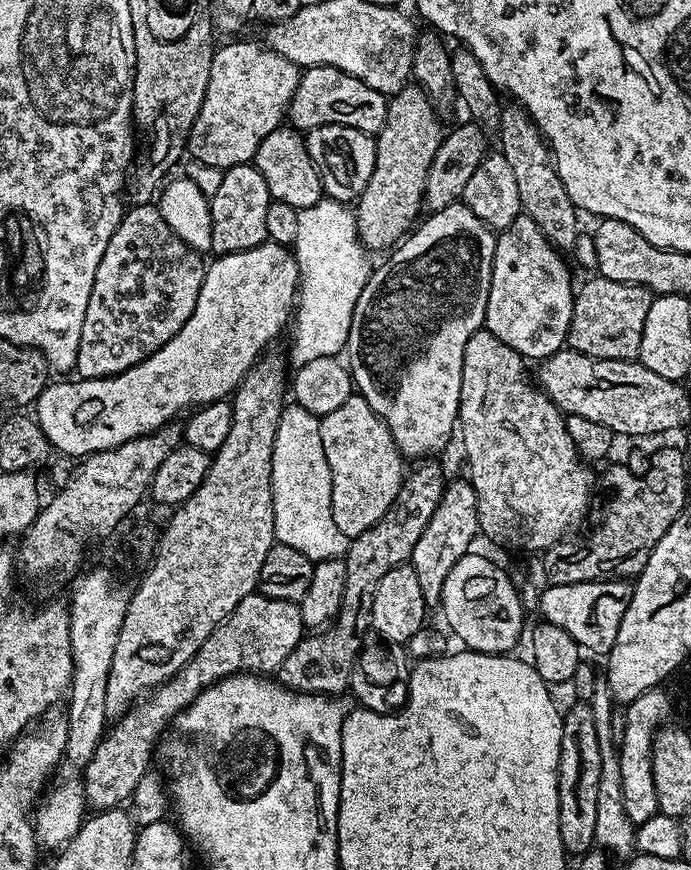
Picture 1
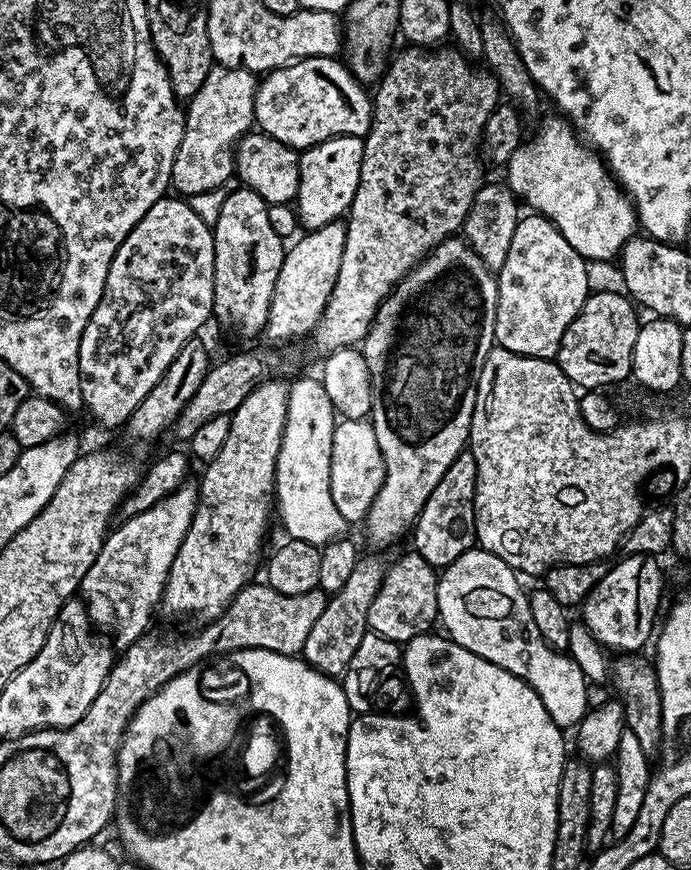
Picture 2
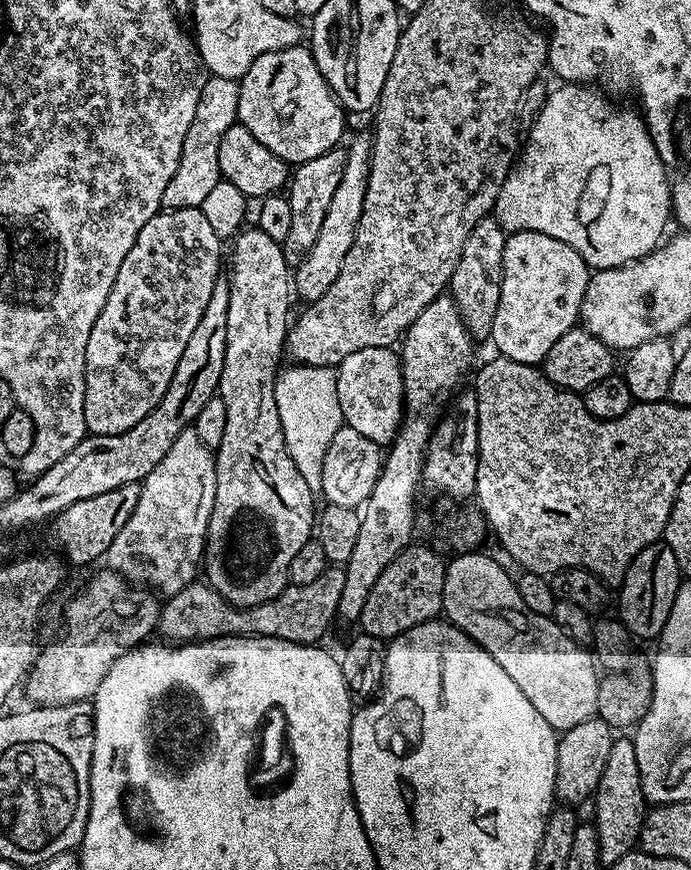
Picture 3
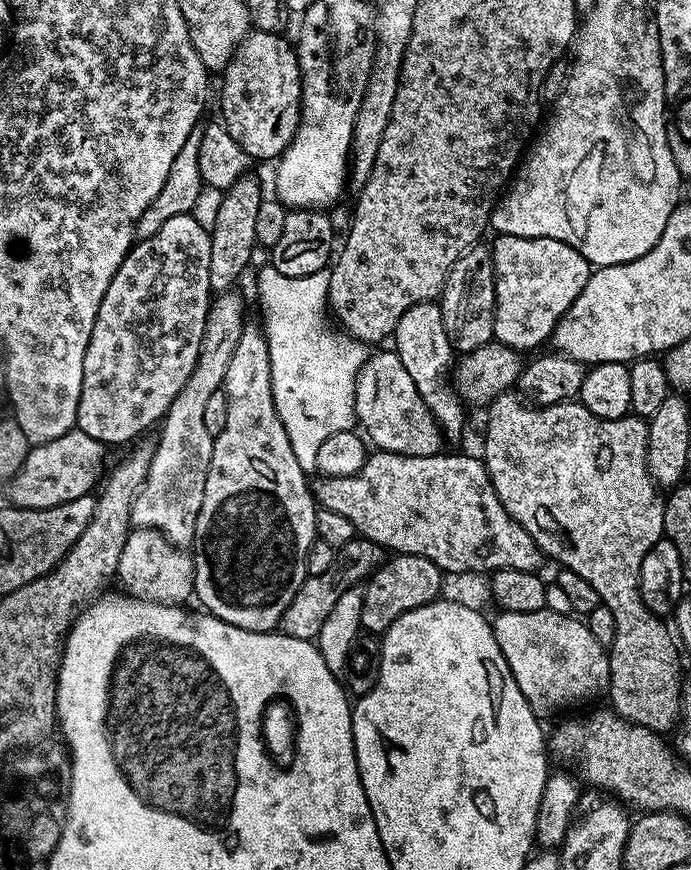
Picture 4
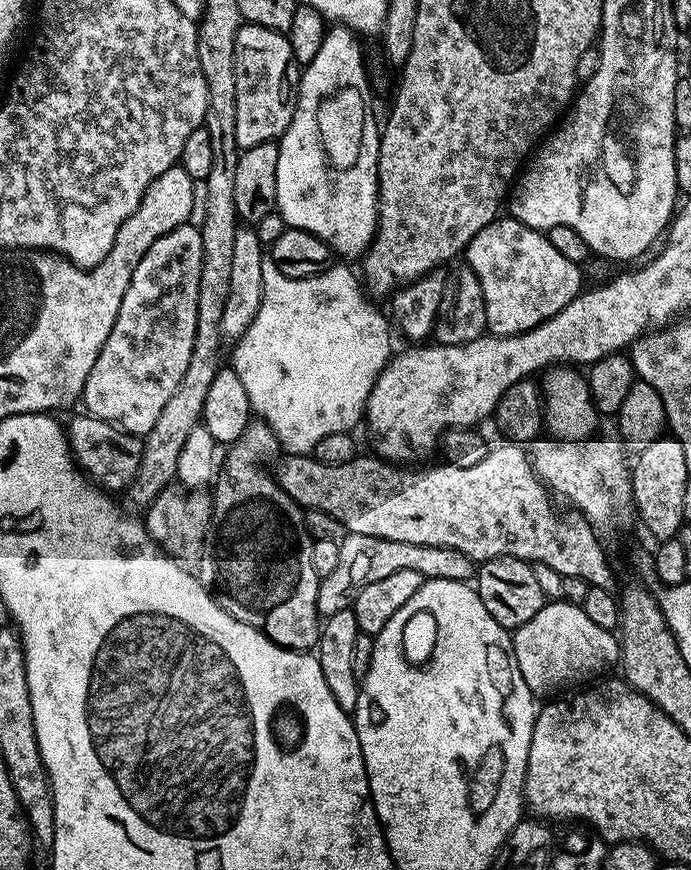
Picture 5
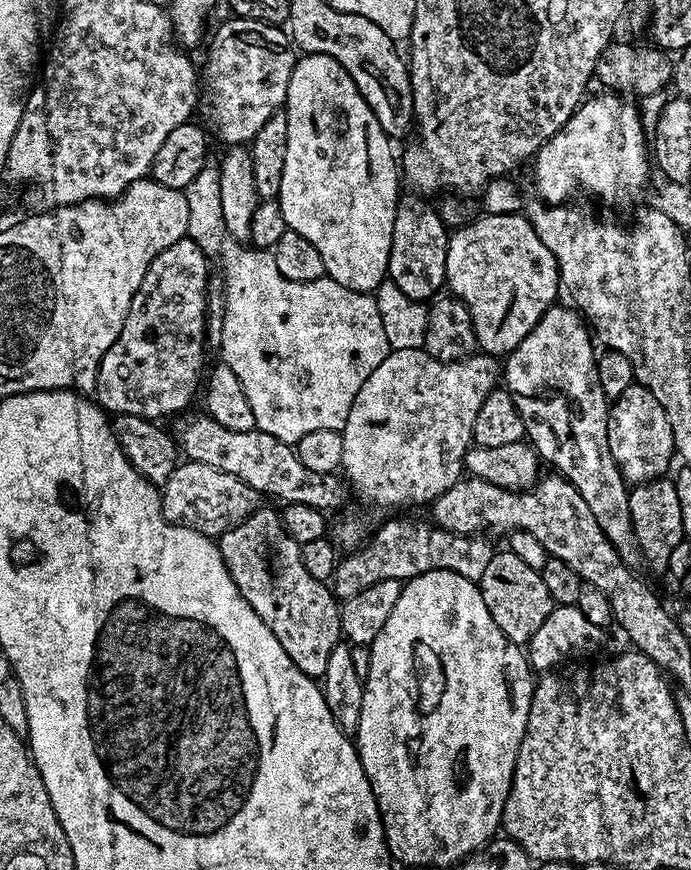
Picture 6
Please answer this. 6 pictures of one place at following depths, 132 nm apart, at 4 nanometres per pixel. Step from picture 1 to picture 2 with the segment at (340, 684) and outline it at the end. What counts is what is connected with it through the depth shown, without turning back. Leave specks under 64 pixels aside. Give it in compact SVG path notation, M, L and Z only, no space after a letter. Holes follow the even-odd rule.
M361 555L350 573L350 579L346 581L346 586L328 596L326 610L322 610L318 622L314 622L304 643L302 658L311 668L333 678L343 677L350 666L350 658L354 658L354 650L365 643L367 636L364 635L369 635L370 602L374 602L382 586L385 571L386 560L382 557Z

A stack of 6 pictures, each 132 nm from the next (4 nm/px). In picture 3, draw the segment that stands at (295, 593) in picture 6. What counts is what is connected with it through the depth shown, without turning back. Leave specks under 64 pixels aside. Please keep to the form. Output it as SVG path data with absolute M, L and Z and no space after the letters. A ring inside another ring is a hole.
M255 226L245 227L230 245L232 273L226 276L230 286L230 310L226 310L226 358L218 389L219 396L226 402L226 430L219 448L214 452L216 493L208 523L206 580L213 590L239 610L270 602L289 587L290 562L314 532L314 508L312 512L309 477L303 476L286 450L282 422L278 418L274 398L278 375L276 363L280 360L280 354L285 353L290 327L290 265L286 262L282 245L262 234L262 230Z

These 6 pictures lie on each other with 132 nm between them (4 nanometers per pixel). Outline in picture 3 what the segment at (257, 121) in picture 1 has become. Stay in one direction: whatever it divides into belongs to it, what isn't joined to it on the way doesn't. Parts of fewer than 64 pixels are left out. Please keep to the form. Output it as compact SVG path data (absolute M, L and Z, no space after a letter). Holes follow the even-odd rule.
M213 75L205 79L198 98L198 110L194 110L194 122L190 122L190 130L186 130L186 142L182 142L178 170L174 170L174 178L170 178L166 194L162 194L165 209L200 208L210 190L222 180L218 166L218 142L222 142L222 134L237 123L239 93L240 86L235 80Z

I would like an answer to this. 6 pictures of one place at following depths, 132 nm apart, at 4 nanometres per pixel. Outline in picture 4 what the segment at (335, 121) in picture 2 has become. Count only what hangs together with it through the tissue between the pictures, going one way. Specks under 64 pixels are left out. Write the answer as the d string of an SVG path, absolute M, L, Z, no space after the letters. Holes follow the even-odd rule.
M253 31L245 36L236 54L222 73L224 93L220 96L220 108L224 111L222 122L242 150L253 161L272 160L284 155L290 142L300 128L302 109L302 81L300 79L300 57L297 49L284 41L283 35L275 32Z

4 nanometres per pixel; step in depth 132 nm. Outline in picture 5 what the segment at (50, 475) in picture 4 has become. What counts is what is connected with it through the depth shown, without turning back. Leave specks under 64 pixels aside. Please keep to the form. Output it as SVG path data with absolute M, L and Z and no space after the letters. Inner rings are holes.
M79 414L67 421L68 447L72 449L72 458L86 473L91 483L109 494L123 493L136 477L136 468L140 464L140 455L144 446L139 436L123 432L115 424L106 422L97 416Z

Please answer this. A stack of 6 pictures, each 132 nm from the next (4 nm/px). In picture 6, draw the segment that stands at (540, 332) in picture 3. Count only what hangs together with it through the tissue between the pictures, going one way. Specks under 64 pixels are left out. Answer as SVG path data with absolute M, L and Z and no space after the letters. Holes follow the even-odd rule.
M511 212L469 219L463 226L457 227L449 235L446 250L446 288L470 310L470 318L474 322L476 343L481 353L497 358L507 357L508 353L520 345L522 338L538 326L542 314L557 303L556 295L561 295L562 285L558 262L550 250L546 250L546 242L538 238L534 226L527 215Z

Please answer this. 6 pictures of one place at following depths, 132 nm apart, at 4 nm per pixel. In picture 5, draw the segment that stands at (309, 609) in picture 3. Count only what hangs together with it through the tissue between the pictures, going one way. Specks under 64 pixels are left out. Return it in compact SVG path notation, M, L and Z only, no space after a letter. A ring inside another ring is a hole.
M348 532L340 541L338 562L334 565L333 572L323 576L318 586L316 605L321 617L326 618L330 614L338 614L338 610L351 608L358 594L366 590L366 586L371 586L373 582L379 582L381 578L387 578L389 574L395 574L398 570L418 570L418 574L422 574L429 580L446 578L468 582L474 576L474 562L458 550L414 546L410 542L390 542L390 538Z

